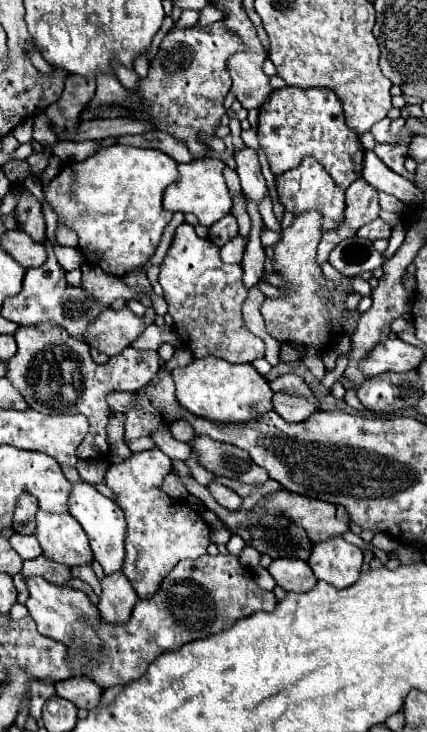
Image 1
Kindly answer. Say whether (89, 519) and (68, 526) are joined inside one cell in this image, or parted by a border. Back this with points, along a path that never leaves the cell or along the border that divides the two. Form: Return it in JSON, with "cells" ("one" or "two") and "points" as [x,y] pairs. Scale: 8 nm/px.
{"cells":"two","points":[[68,511],[81,524],[85,534],[87,534],[91,550],[94,554],[94,560]]}

